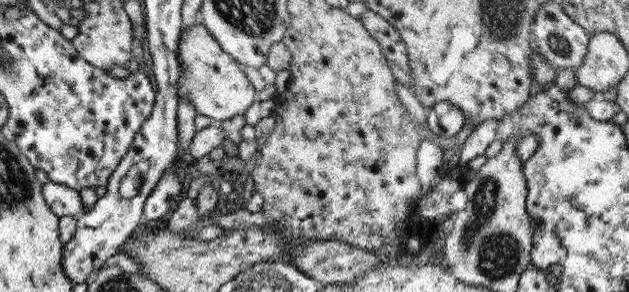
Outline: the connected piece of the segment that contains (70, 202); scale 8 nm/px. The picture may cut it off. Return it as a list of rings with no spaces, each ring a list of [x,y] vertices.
[[[52,182],[43,183],[41,194],[49,210],[57,217],[72,216],[79,209],[84,209],[78,193],[67,186]]]

